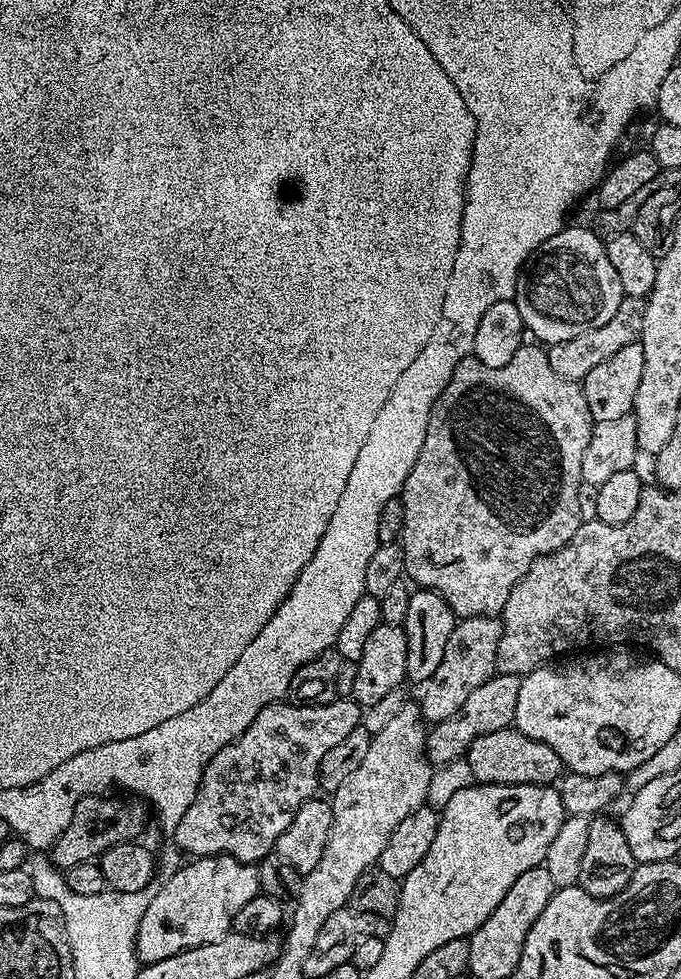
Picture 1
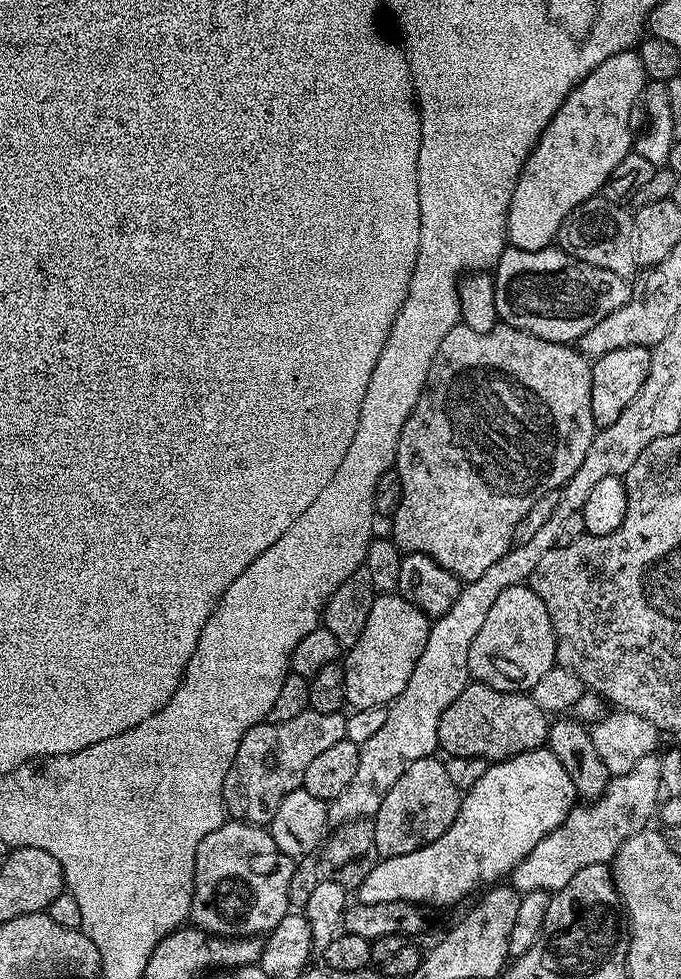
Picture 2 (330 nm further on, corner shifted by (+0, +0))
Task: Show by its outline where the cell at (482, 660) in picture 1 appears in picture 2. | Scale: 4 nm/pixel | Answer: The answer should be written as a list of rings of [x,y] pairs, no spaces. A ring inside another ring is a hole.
[[[527,583],[502,590],[486,613],[486,622],[474,634],[474,642],[470,642],[469,677],[494,690],[527,693],[538,686],[546,670],[554,667],[557,667],[556,635],[542,598]]]

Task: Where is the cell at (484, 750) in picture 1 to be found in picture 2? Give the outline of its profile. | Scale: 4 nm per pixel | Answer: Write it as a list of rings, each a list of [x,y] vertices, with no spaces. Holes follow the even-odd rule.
[[[470,682],[464,687],[462,694],[458,694],[458,698],[454,698],[450,706],[446,706],[442,722],[438,722],[438,745],[441,749],[445,748],[448,756],[473,756],[489,762],[508,760],[511,756],[545,747],[548,743],[549,723],[549,713],[542,711],[531,695],[523,692],[503,692],[485,684]]]

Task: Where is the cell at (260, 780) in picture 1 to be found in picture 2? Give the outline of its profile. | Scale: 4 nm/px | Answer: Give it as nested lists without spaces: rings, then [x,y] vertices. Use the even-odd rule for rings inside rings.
[[[314,711],[298,714],[298,718],[290,718],[286,722],[265,722],[256,724],[242,738],[238,746],[238,754],[226,774],[224,783],[224,810],[233,820],[242,820],[246,824],[266,826],[274,818],[282,798],[290,794],[290,790],[302,787],[306,778],[306,769],[313,758],[323,754],[334,742],[346,739],[346,722],[348,716],[344,712],[334,714],[318,714]]]

